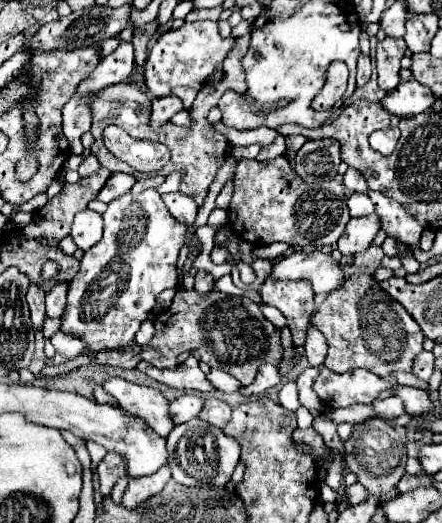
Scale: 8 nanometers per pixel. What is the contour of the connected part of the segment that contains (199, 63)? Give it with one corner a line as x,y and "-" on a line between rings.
193,21
185,23
181,29
161,33
157,43
151,47
151,53
143,67
147,93
151,93
153,97
167,97
173,93
173,87
201,89
217,69
215,65
225,61
233,45
235,37
221,37
217,21

